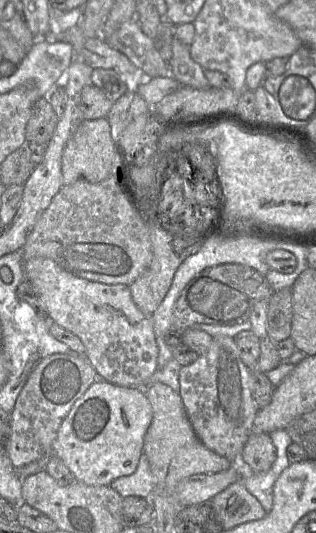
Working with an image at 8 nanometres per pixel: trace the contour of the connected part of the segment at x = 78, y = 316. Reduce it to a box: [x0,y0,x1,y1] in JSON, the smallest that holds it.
[23,257,159,389]

